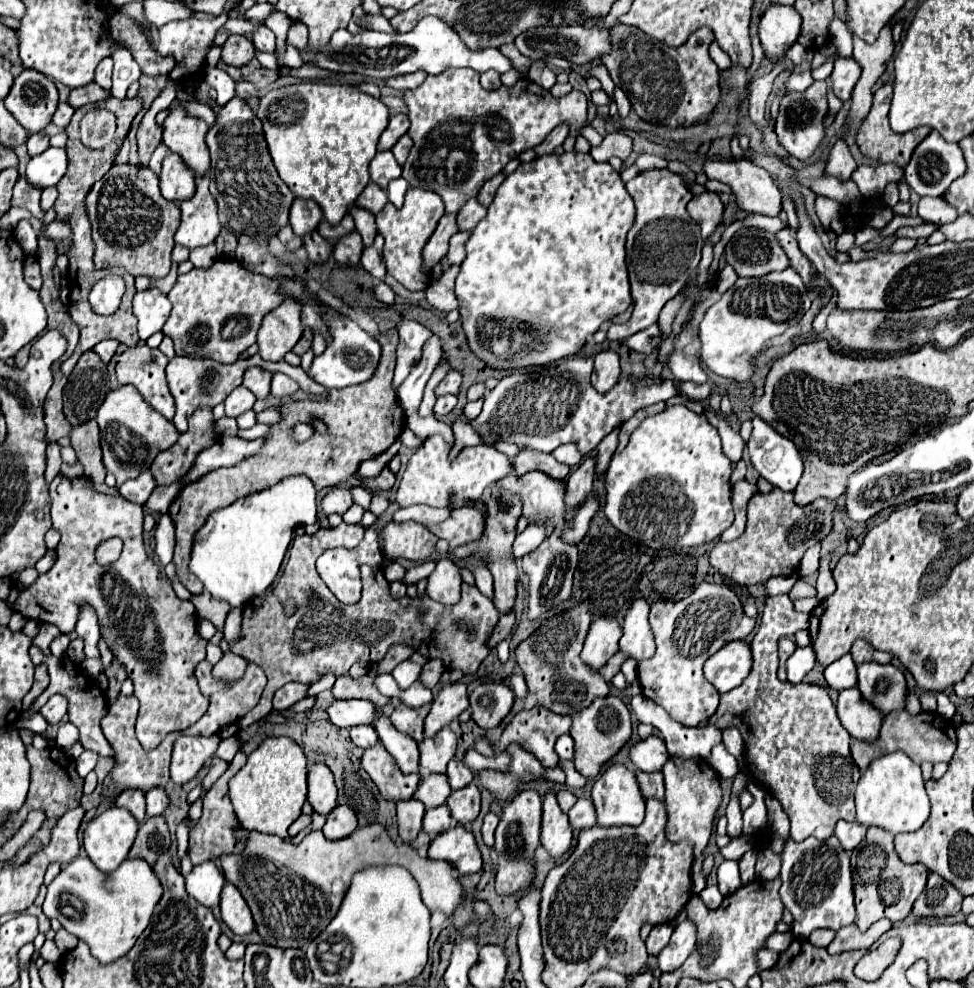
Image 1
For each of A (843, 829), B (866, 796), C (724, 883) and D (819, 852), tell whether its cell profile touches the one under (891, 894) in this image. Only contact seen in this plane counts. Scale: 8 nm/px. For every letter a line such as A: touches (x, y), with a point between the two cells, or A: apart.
A: touches (862, 840)
B: touches (882, 828)
C: apart
D: touches (852, 887)

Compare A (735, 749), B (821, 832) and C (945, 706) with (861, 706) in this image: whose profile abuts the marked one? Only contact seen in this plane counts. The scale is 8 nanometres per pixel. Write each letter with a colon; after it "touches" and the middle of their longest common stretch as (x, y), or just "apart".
A: apart
B: touches (841, 722)
C: apart

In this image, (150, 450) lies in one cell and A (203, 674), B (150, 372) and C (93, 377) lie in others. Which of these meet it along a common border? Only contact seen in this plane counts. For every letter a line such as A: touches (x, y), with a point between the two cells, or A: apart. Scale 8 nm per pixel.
A: apart
B: touches (145, 400)
C: touches (101, 403)

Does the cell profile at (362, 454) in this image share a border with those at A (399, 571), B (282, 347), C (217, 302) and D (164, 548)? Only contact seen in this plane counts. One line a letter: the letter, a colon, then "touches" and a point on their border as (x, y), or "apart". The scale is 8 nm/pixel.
A: apart
B: apart
C: apart
D: touches (174, 535)

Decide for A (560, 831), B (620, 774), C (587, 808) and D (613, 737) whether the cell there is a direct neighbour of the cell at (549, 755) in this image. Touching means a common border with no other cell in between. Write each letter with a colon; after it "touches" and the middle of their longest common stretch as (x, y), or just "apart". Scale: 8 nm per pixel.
A: apart
B: apart
C: apart
D: touches (571, 724)

